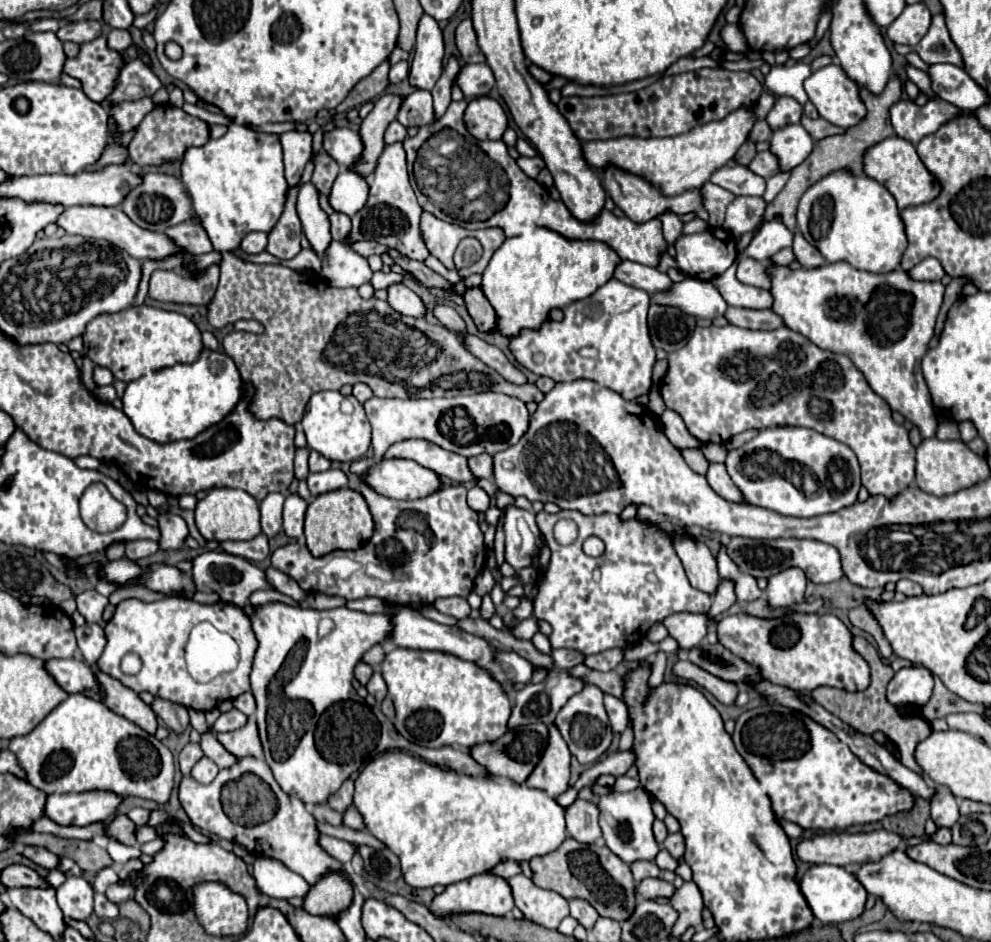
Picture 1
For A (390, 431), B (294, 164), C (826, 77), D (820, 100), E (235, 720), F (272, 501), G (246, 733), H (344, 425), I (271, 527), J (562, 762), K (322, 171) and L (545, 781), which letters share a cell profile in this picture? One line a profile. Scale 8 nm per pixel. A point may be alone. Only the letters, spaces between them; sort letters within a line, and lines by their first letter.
A
B
C D
E
F I
G
H
J L
K

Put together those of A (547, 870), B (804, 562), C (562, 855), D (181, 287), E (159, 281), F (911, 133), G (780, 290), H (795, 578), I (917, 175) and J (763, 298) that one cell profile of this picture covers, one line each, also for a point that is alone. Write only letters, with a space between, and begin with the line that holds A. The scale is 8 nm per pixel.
A C
B
D E
F
G
H
I
J

